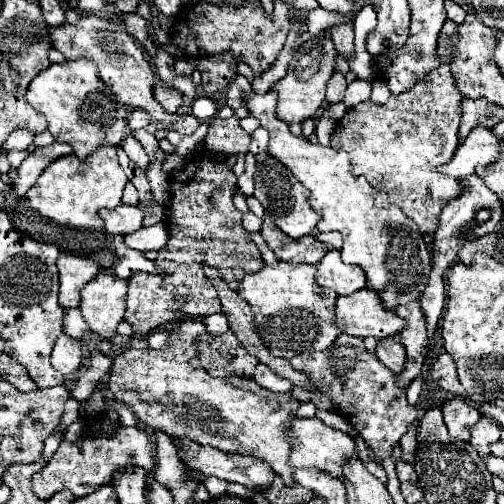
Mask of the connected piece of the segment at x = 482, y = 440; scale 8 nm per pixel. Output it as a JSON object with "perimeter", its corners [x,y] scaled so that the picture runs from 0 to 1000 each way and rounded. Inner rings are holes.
{"perimeter":[[[958,825],[942,845],[938,845],[938,857],[935,857],[935,873],[931,881],[954,901],[954,909],[970,909],[974,897],[970,897],[970,881],[974,877],[986,877],[990,873],[990,861],[994,861],[994,849],[970,833],[966,825]]]}

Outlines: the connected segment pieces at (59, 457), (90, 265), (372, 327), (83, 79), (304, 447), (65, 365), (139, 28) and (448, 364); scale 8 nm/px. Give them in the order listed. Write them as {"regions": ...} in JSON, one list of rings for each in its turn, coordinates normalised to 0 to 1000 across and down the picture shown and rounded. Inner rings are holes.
{"regions":[[[[185,825],[185,829],[165,829],[177,861],[153,877],[125,877],[105,909],[97,913],[93,929],[77,933],[62,948],[62,964],[69,984],[81,992],[97,992],[109,976],[117,972],[141,972],[149,984],[169,984],[181,980],[188,968],[216,960],[228,944],[240,944],[252,937],[256,925],[280,925],[288,933],[304,933],[312,921],[308,905],[308,881],[296,877],[296,865],[284,849],[276,845],[244,845],[232,841],[224,849],[224,861],[208,865],[196,845],[204,841],[204,825]]],[[[121,504],[113,516],[117,532],[117,603],[121,611],[157,611],[157,579],[161,571],[196,544],[192,520],[181,512],[153,512],[137,504]]],[[[720,571],[716,579],[700,579],[692,587],[673,587],[665,635],[677,655],[696,667],[744,667],[752,675],[788,667],[804,651],[804,635],[756,599],[752,579],[736,571]]],[[[141,119],[125,127],[101,127],[77,143],[54,175],[58,206],[89,226],[97,262],[113,282],[129,282],[145,294],[157,317],[169,317],[181,302],[204,290],[236,290],[252,270],[252,210],[224,198],[224,183],[192,147],[192,131],[173,119]]],[[[585,829],[581,841],[577,841],[577,853],[581,853],[581,869],[585,869],[585,885],[581,885],[581,897],[577,897],[577,921],[585,929],[641,933],[641,937],[657,940],[661,948],[673,948],[673,952],[685,956],[681,921],[692,917],[696,909],[712,909],[704,873],[692,861],[649,845],[633,829],[605,829],[605,833]]],[[[121,663],[109,679],[109,690],[105,690],[105,702],[101,702],[101,722],[125,746],[137,746],[161,726],[161,714],[165,714],[161,679],[133,667],[133,663]]],[[[244,28],[244,44],[248,44],[248,56],[256,67],[264,67],[288,95],[292,103],[304,111],[304,83],[296,79],[296,67],[292,67],[292,52],[288,52],[288,40],[280,40],[280,32],[272,28]]],[[[879,698],[871,702],[871,710],[863,714],[863,722],[855,726],[855,750],[871,762],[871,770],[879,770],[883,778],[907,782],[907,786],[923,786],[923,770],[915,766],[911,750],[907,750],[907,726],[903,714]]]]}

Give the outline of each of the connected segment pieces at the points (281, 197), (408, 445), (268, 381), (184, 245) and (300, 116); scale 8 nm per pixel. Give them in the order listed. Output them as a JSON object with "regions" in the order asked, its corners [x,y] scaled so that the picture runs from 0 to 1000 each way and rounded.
{"regions":[[[[542,313],[514,321],[510,341],[506,341],[506,385],[502,389],[522,405],[534,429],[542,429],[542,440],[581,476],[593,476],[597,468],[613,464],[637,437],[637,429],[609,401],[613,377],[562,325],[554,325]]],[[[827,837],[812,845],[808,861],[792,873],[792,885],[796,885],[796,913],[804,913],[808,921],[819,921],[823,917],[823,897],[827,897],[827,857],[831,857],[831,845]]],[[[510,722],[506,742],[502,742],[502,754],[506,754],[514,766],[522,766],[522,770],[530,770],[530,774],[538,774],[538,778],[573,778],[573,774],[581,770],[581,766],[573,762],[573,754],[550,750],[526,722]]],[[[458,230],[450,238],[423,234],[403,278],[403,302],[371,313],[367,329],[339,349],[339,389],[327,405],[335,480],[313,498],[306,518],[323,540],[272,540],[256,552],[248,635],[276,667],[292,667],[339,635],[411,631],[442,619],[431,575],[407,548],[407,524],[427,528],[438,552],[466,579],[474,575],[486,540],[506,540],[526,528],[514,492],[502,484],[498,464],[478,444],[482,421],[462,409],[470,349],[458,341],[446,306],[490,306],[498,286],[498,270],[474,242],[474,230]]],[[[657,67],[609,79],[589,95],[589,103],[581,107],[581,119],[573,127],[569,151],[538,173],[538,177],[548,177],[554,187],[550,230],[558,238],[577,246],[577,242],[601,242],[601,238],[625,230],[625,222],[645,202],[645,175],[649,175],[653,151],[665,147],[665,119],[669,119],[669,99],[665,99]]]]}

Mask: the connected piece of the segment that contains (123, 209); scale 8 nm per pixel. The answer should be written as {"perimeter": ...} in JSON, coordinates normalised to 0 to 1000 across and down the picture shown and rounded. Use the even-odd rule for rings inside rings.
{"perimeter":[[[232,409],[224,417],[196,417],[196,429],[200,437],[208,440],[208,456],[216,464],[264,464],[272,460],[280,448],[284,448],[284,425],[276,413],[264,413],[264,409]]]}

